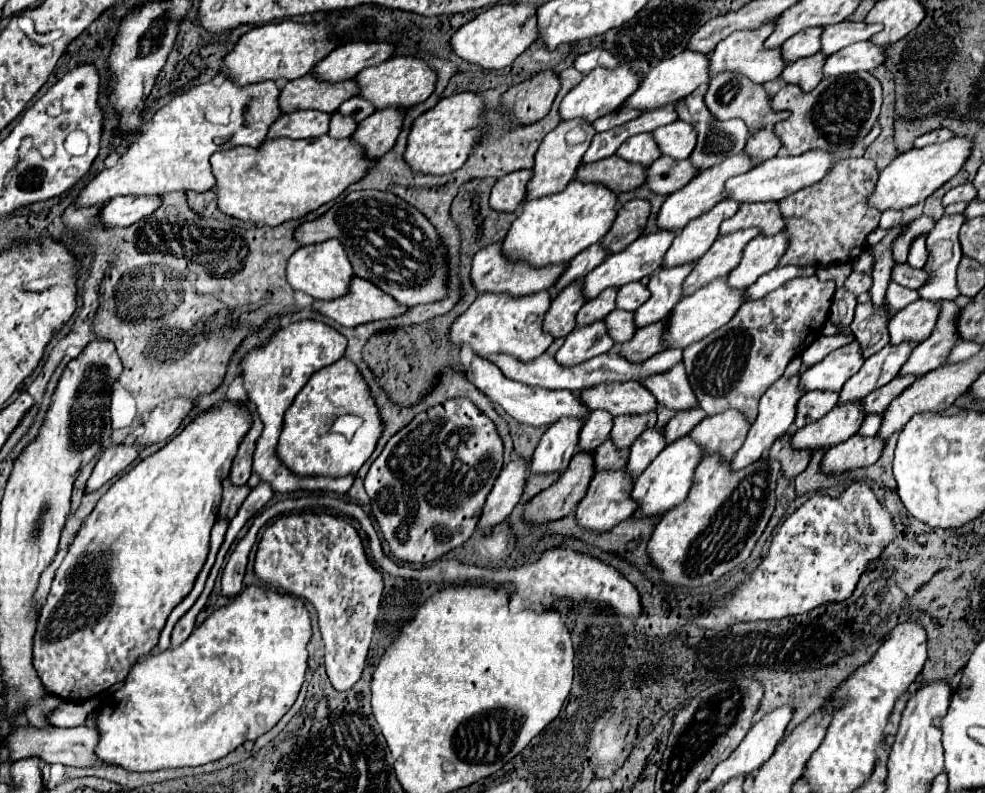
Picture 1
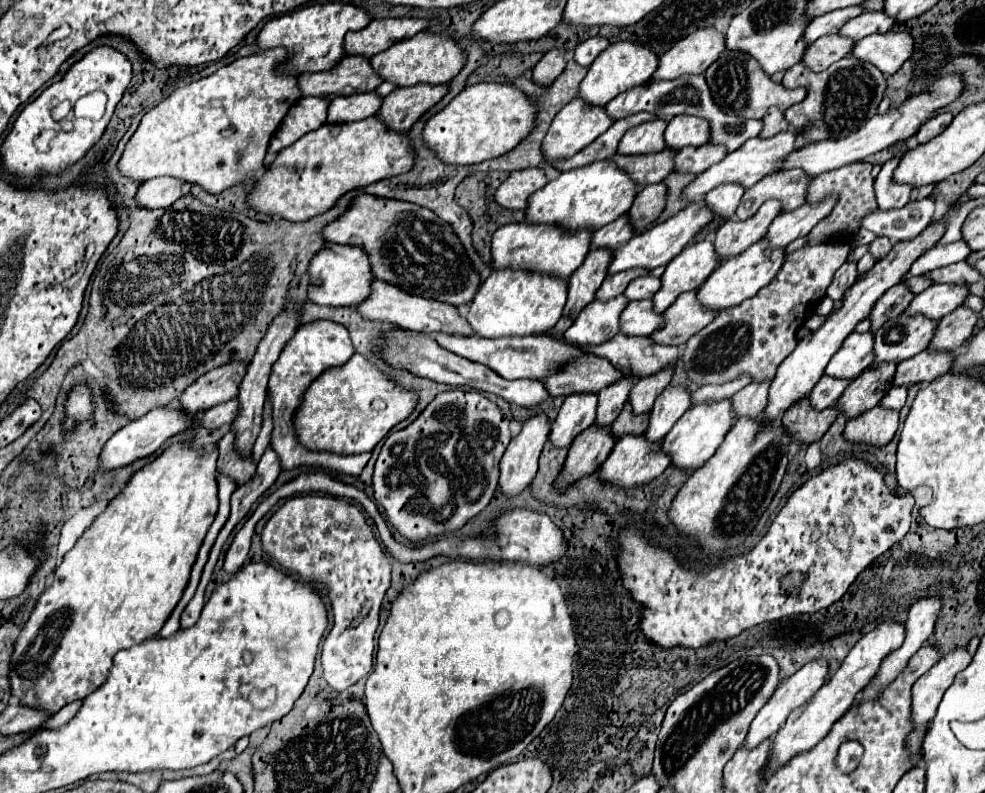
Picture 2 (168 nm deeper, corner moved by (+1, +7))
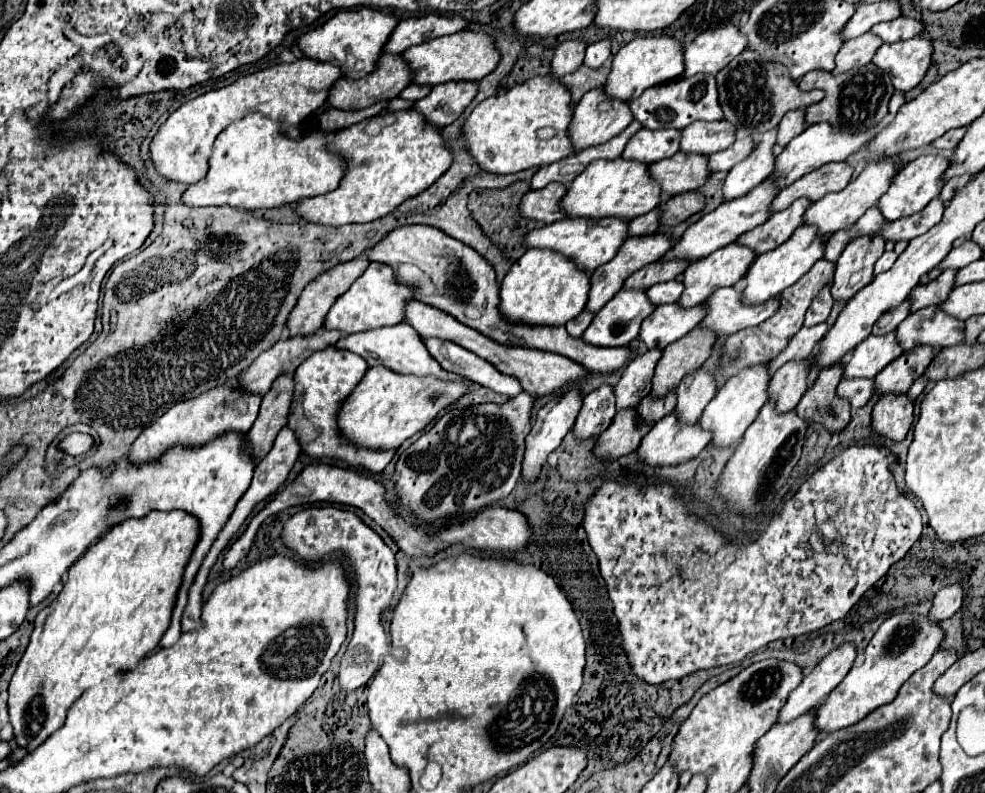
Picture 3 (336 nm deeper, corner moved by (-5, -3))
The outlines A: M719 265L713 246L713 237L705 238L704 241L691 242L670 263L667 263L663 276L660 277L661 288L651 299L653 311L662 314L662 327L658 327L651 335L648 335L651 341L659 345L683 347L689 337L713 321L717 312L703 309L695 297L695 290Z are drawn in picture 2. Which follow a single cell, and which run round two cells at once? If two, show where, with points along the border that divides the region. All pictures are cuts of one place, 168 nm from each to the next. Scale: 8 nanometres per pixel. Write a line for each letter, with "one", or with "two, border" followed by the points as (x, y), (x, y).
A: two, border (694, 290), (682, 292), (662, 313)

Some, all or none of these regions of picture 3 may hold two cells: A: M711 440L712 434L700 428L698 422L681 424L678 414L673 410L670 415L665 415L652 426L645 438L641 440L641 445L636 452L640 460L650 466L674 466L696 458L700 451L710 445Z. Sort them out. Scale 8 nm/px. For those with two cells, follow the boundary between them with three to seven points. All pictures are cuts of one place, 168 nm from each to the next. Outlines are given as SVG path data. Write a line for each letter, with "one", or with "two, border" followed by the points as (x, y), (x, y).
A: one

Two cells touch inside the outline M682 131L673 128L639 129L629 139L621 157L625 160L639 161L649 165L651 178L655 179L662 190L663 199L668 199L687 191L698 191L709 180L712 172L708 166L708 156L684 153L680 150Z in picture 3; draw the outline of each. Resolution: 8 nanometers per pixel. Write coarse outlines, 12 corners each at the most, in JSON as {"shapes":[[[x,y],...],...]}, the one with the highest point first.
{"shapes":[[[639,129],[621,157],[647,165],[680,151],[682,131]],[[681,150],[649,165],[663,199],[698,191],[712,175],[707,155]]]}

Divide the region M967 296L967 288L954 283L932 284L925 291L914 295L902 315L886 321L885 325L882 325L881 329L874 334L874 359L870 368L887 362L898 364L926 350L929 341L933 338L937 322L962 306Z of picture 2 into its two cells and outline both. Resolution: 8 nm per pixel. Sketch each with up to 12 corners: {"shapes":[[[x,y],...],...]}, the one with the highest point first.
{"shapes":[[[932,284],[903,314],[938,322],[962,306],[968,290]],[[907,315],[874,334],[870,368],[901,363],[929,346],[937,322]]]}

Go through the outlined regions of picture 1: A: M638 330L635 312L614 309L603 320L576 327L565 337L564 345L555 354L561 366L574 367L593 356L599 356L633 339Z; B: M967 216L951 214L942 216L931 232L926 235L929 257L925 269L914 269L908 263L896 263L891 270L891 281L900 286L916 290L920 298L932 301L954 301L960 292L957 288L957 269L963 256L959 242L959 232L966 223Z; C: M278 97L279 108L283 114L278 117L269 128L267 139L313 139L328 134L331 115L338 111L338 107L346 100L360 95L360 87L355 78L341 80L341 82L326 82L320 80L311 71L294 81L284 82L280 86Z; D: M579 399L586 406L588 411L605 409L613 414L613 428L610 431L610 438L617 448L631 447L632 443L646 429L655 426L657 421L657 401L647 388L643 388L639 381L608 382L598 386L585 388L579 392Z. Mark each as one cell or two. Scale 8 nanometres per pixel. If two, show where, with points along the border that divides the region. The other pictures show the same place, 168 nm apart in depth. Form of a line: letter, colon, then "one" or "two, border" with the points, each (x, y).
A: two, border (605, 319), (606, 330), (616, 345)
B: two, border (924, 271), (928, 273), (928, 281), (916, 290)
C: two, border (283, 113), (301, 108), (310, 108), (319, 109), (330, 115)
D: two, border (655, 411), (622, 413), (614, 417)

